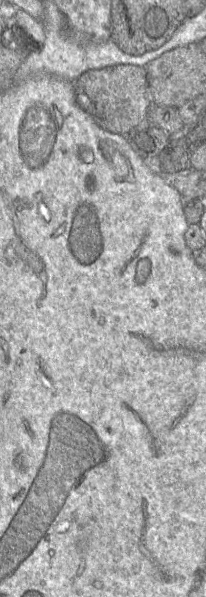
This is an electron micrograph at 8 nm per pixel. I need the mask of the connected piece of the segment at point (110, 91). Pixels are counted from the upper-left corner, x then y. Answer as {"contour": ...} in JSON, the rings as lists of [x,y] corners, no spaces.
{"contour":[[[120,64],[82,73],[74,81],[78,105],[103,129],[126,135],[129,130],[147,118],[151,101],[148,95],[146,68],[132,64]]]}

